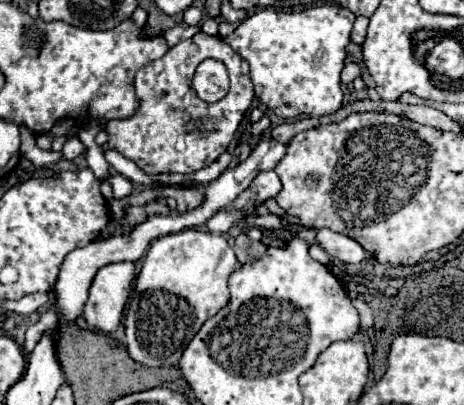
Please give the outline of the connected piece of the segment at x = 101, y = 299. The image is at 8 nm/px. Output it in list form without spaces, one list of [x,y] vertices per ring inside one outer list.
[[[132,262],[108,264],[96,272],[82,314],[90,328],[102,332],[114,332],[118,328],[134,278]]]

